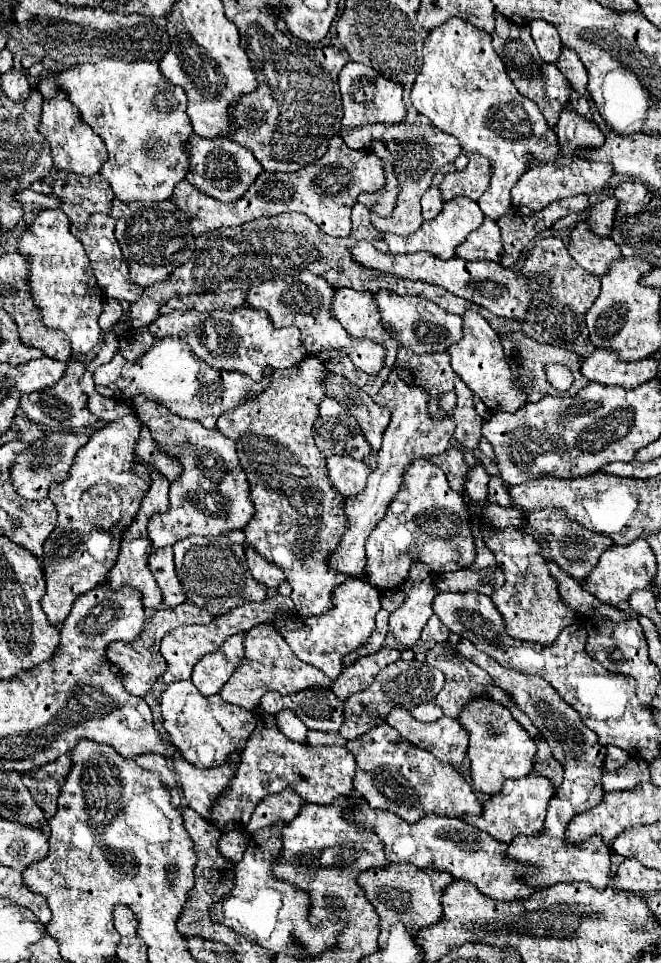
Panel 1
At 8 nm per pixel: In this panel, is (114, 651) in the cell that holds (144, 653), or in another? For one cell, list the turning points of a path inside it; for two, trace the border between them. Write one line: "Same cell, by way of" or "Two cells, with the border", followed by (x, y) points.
Same cell, by way of (141, 659), (126, 651), (115, 649)

